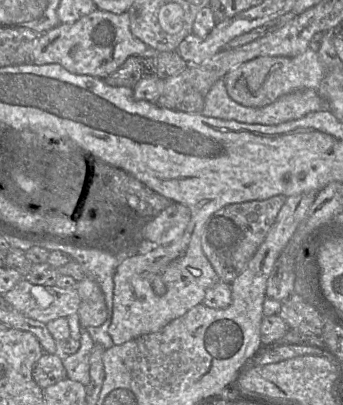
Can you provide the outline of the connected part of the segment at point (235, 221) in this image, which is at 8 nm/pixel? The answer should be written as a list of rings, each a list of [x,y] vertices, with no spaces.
[[[276,195],[266,200],[229,204],[207,220],[201,236],[201,247],[221,282],[231,284],[245,270],[267,236],[286,198],[284,195]]]

